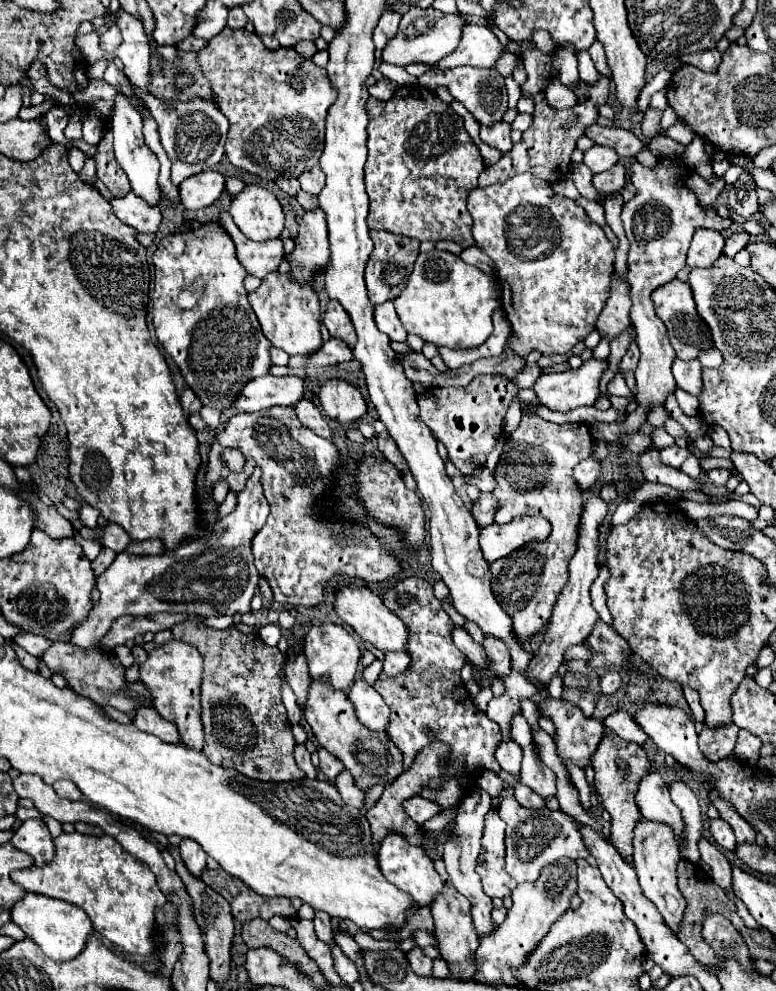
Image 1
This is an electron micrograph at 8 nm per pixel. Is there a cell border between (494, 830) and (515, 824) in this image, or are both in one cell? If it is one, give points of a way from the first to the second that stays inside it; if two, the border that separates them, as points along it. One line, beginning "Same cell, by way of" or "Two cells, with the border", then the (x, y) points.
Two cells, with the border (499, 810), (500, 818), (502, 818), (502, 820), (504, 820), (504, 822), (506, 823), (506, 872), (508, 872), (508, 874), (517, 882), (517, 885)

